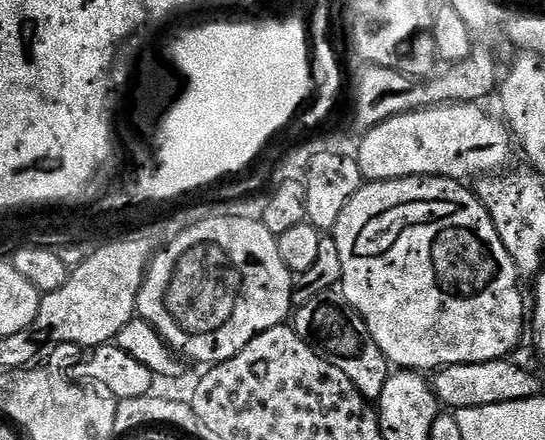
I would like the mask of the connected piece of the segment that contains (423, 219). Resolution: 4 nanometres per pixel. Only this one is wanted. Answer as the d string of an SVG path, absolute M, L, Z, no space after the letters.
M441 176L405 177L367 183L357 191L357 195L353 195L353 199L349 199L345 211L341 211L341 219L337 219L337 227L333 230L337 251L341 255L343 298L354 307L357 315L361 315L361 319L365 319L369 335L373 335L377 347L381 347L388 362L400 370L438 371L444 369L446 365L502 361L510 358L516 347L524 340L523 293L518 289L521 274L517 271L509 251L505 251L505 243L501 243L501 235L497 235L497 227L493 227L489 211L485 211L478 196L472 190L470 193L465 186L467 185L458 180Z

